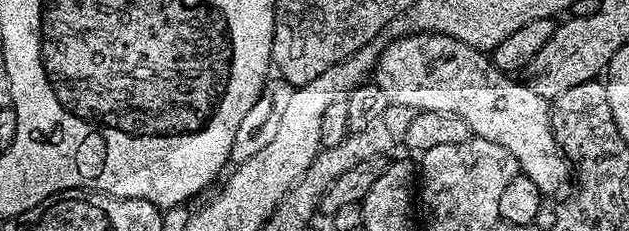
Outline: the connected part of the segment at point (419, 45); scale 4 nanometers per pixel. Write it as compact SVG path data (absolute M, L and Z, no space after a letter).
M409 34L402 38L388 41L382 52L379 54L379 61L376 62L373 71L373 81L375 85L381 88L381 92L385 92L388 103L393 106L407 106L416 112L424 110L425 112L449 112L449 116L461 116L461 120L465 120L465 124L469 124L472 135L485 140L493 140L493 144L501 144L501 148L505 148L505 152L512 154L519 161L519 169L525 176L529 176L529 180L533 180L533 184L537 184L537 188L545 196L551 196L562 188L566 182L570 183L573 178L573 167L568 162L567 157L560 150L555 133L551 127L551 103L546 98L537 96L537 92L526 81L514 82L510 73L498 70L494 61L484 51L474 50L469 44L461 44L461 40L453 40L444 34Z

